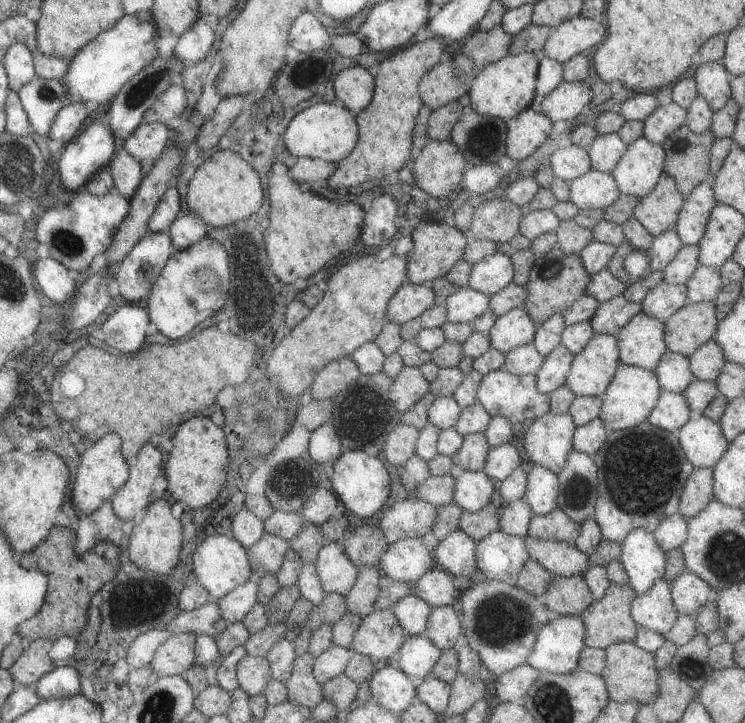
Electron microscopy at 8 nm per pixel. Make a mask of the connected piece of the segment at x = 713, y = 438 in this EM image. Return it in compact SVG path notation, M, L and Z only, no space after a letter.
M702 415L688 420L674 436L687 463L695 469L712 468L728 446L718 424Z

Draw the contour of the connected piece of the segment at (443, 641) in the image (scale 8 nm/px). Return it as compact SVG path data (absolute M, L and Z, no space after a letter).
M444 605L432 608L420 635L437 648L451 649L461 633L459 613L453 606Z

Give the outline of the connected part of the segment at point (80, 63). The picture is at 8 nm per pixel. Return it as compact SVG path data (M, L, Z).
M145 10L132 16L124 15L110 28L99 32L68 61L65 73L59 78L69 100L103 104L109 102L127 80L147 67L157 55L153 39L157 36L150 13Z

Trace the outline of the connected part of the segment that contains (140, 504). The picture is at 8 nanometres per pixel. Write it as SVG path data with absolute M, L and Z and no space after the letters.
M150 442L139 448L129 463L128 478L111 496L113 515L118 519L131 519L137 512L143 512L151 502L151 487L161 470L161 454Z

